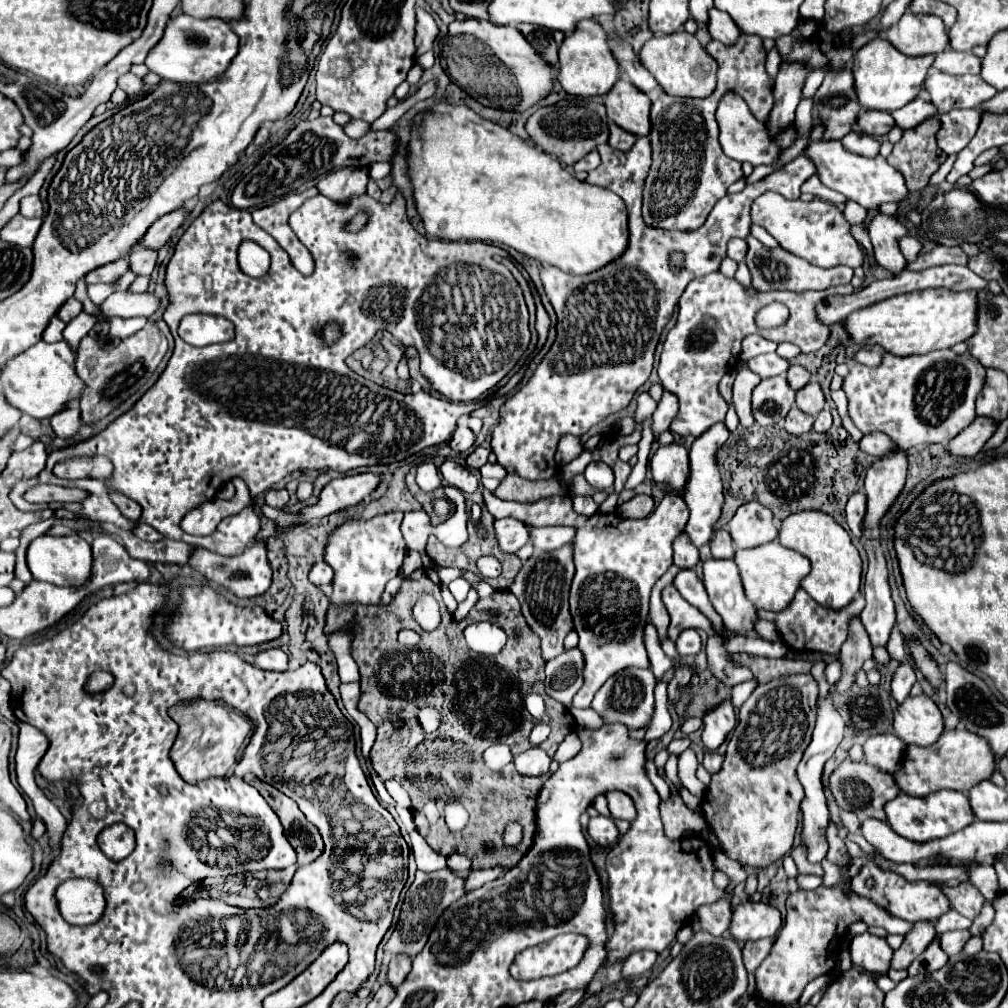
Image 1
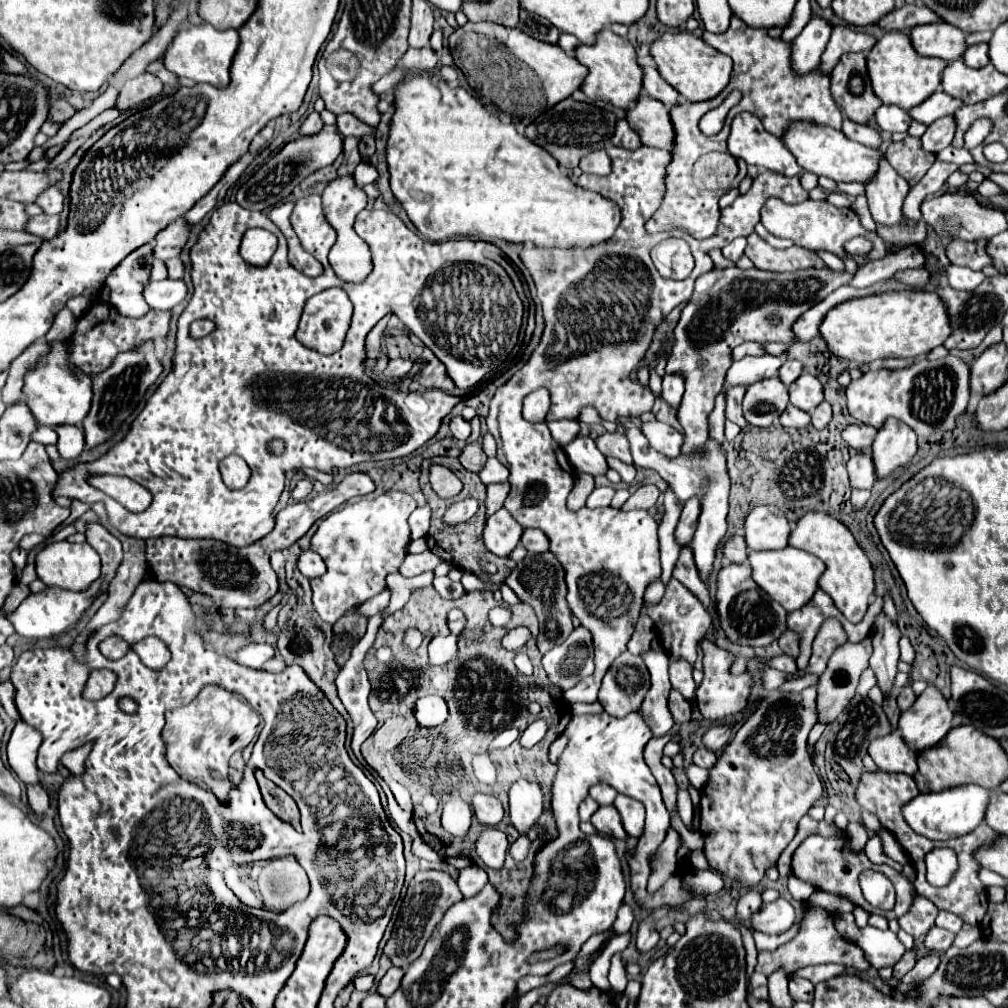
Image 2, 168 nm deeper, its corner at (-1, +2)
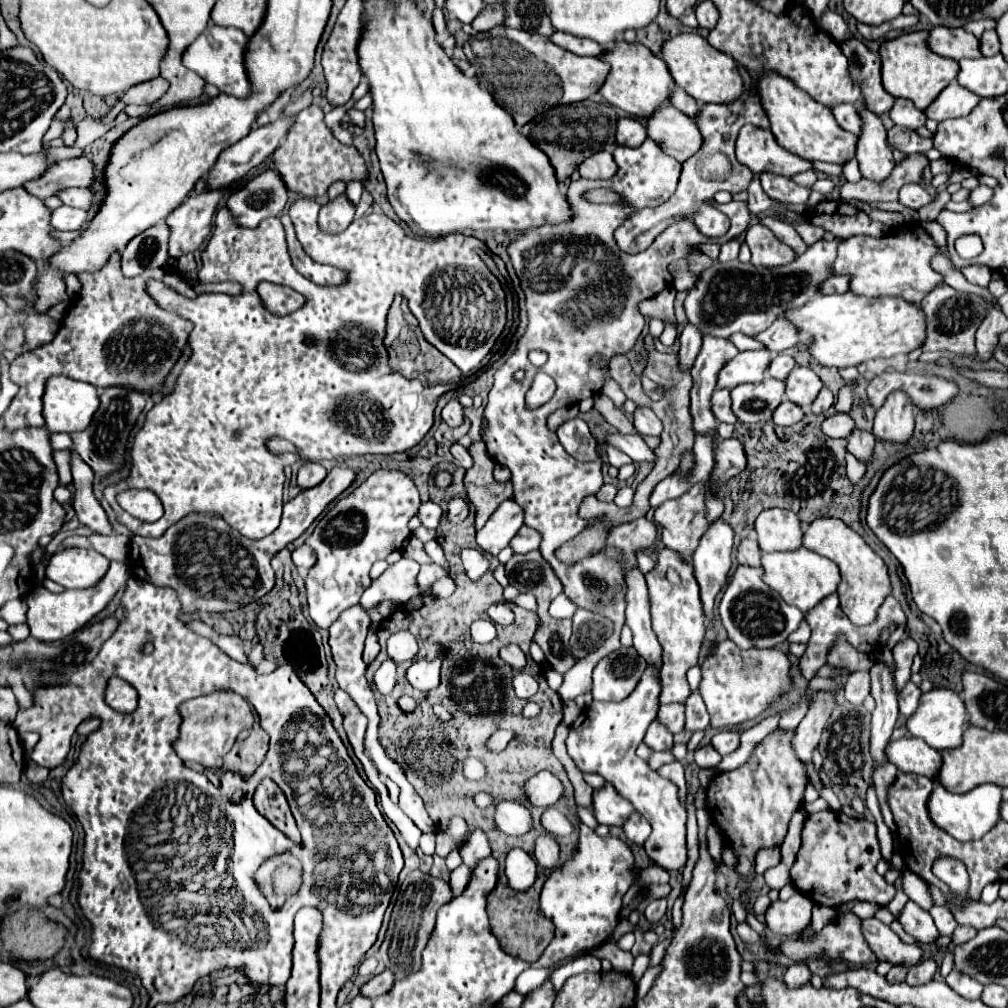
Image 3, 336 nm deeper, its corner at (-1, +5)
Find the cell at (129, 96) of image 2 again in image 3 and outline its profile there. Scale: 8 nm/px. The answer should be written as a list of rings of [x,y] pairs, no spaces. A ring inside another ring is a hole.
[[[156,77],[148,83],[140,83],[138,87],[130,87],[130,91],[126,91],[120,101],[122,103],[134,103],[134,105],[152,105],[156,103],[164,93],[168,91],[168,81],[162,77]]]

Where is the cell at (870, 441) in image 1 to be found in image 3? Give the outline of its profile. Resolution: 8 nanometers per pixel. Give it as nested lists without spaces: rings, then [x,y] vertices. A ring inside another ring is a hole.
[[[836,413],[836,415],[828,417],[828,419],[824,419],[822,425],[820,425],[824,435],[840,437],[840,439],[846,439],[848,431],[852,431],[852,427],[854,427],[854,421],[852,421],[852,417],[848,413]]]

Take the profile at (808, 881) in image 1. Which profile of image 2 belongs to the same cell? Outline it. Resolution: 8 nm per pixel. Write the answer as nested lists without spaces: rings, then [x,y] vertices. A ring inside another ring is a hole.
[[[796,876],[788,878],[788,890],[794,896],[794,900],[798,900],[798,902],[806,902],[812,896],[812,892],[816,892],[816,888],[810,882],[800,880]]]

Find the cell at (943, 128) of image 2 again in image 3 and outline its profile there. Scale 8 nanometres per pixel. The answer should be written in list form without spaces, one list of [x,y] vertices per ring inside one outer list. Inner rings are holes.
[[[894,125],[894,127],[888,131],[888,143],[890,143],[894,149],[906,153],[906,155],[932,149],[932,139],[924,139],[924,137],[920,137],[916,131],[906,129],[906,127],[900,127],[900,125]]]

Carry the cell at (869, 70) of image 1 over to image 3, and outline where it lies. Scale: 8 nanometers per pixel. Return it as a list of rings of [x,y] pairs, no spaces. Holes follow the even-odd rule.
[[[912,31],[912,33],[904,33],[896,39],[884,41],[880,45],[880,55],[882,55],[884,89],[892,97],[910,99],[922,111],[936,99],[936,95],[940,95],[940,91],[944,87],[948,87],[948,83],[952,79],[956,79],[956,75],[960,71],[960,65],[954,59],[946,59],[946,57],[940,57],[934,51],[930,51],[928,31]]]

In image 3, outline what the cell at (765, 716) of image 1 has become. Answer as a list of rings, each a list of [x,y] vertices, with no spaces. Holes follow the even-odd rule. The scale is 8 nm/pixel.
[[[776,729],[756,747],[746,765],[716,775],[706,789],[706,809],[712,823],[720,829],[722,837],[734,845],[734,853],[738,855],[736,869],[746,877],[754,873],[754,857],[758,849],[780,845],[786,837],[792,813],[802,807],[808,775],[792,751],[790,739],[792,731],[782,735],[780,729]]]

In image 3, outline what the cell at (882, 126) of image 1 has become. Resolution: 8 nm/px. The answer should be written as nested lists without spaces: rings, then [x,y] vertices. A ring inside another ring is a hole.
[[[902,97],[896,99],[896,103],[894,103],[892,111],[890,111],[890,117],[892,117],[892,121],[896,125],[902,125],[902,127],[908,127],[908,129],[914,129],[914,131],[918,127],[924,127],[924,123],[928,119],[926,113],[916,109],[910,99],[902,99]]]

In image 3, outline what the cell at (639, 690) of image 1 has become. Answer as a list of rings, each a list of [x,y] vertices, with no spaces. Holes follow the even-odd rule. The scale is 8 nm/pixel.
[[[620,647],[600,659],[594,669],[592,697],[598,701],[620,701],[632,693],[646,669],[644,657],[634,647]]]

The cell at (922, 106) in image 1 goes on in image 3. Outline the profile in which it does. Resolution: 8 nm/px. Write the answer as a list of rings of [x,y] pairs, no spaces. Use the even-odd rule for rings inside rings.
[[[952,81],[936,97],[936,103],[932,103],[932,107],[928,107],[926,115],[928,115],[928,119],[936,119],[936,121],[944,121],[944,119],[952,119],[952,117],[964,117],[980,103],[980,99],[982,99],[980,95],[968,91],[958,81]]]

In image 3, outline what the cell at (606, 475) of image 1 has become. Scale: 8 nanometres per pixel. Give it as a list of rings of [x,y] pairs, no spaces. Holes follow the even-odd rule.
[[[580,417],[568,419],[566,423],[562,423],[556,429],[556,435],[558,435],[560,443],[564,445],[564,449],[572,457],[576,457],[580,461],[594,461],[596,459],[596,441],[594,441],[584,419],[580,419]]]

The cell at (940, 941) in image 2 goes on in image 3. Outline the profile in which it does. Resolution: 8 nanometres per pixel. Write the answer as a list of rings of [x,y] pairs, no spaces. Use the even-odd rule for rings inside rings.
[[[908,901],[904,909],[898,915],[900,925],[906,933],[910,933],[920,943],[932,943],[938,937],[936,925],[932,923],[932,917],[928,911],[920,909],[914,901]]]

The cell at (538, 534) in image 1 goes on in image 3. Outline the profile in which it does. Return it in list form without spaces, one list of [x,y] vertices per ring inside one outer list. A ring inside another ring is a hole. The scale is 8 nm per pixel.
[[[524,525],[510,541],[510,547],[514,553],[528,553],[538,549],[538,545],[540,545],[540,533],[532,531],[528,525]]]

